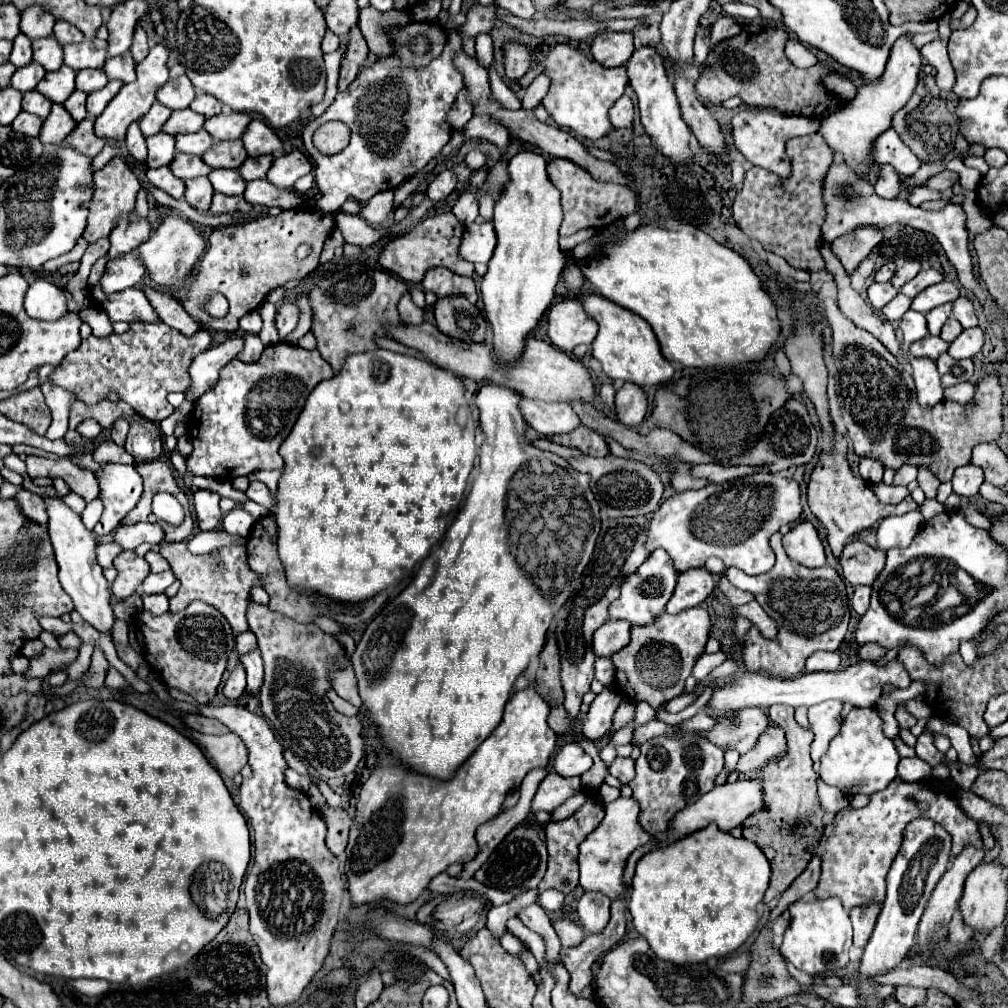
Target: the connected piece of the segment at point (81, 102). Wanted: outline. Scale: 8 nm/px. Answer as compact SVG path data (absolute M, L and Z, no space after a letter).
M74 91L66 101L64 101L64 107L66 107L66 111L70 111L70 115L76 119L76 121L82 121L86 115L88 115L88 111L86 111L86 93L84 91Z

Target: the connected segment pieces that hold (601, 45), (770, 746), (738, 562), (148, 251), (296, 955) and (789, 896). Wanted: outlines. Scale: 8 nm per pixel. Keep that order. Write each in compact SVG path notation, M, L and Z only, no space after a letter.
M618 31L602 33L592 43L592 55L602 67L626 65L634 51L632 39L634 39L632 33L618 33Z
M770 725L756 741L754 749L750 749L748 753L740 755L738 761L738 773L750 773L750 771L758 771L762 769L762 765L768 765L770 761L786 755L786 737L784 731L780 727Z
M758 473L738 483L708 485L698 491L682 491L666 499L654 511L646 529L646 549L664 549L678 573L694 567L704 567L708 557L724 561L726 569L736 567L748 575L770 571L774 557L770 557L768 539L782 525L798 521L802 513L798 483L772 473Z
M170 215L166 217L160 227L156 229L154 235L150 235L150 239L146 243L142 243L138 247L138 255L144 263L144 267L148 269L150 279L160 287L160 289L172 289L172 287L180 287L184 277L190 273L190 269L194 267L194 263L198 261L198 257L202 255L206 247L204 237L194 229L192 223L184 221L182 217Z
M204 705L200 709L202 715L218 719L230 731L240 735L240 739L250 751L252 777L244 779L240 785L240 809L254 829L254 861L246 873L244 895L250 913L250 933L258 943L264 965L268 967L268 999L272 1005L290 1005L300 999L302 991L310 985L312 977L318 973L324 957L330 951L330 939L338 923L340 901L346 891L346 883L338 869L338 859L324 843L326 821L320 813L312 809L306 793L288 787L284 781L284 771L288 769L288 763L284 759L284 747L276 741L268 721L240 705Z
M814 855L812 861L808 863L808 867L802 871L802 875L780 895L780 901L778 901L778 905L774 907L774 911L770 915L770 921L774 921L784 909L788 909L790 903L794 903L794 901L802 899L804 895L812 893L818 885L818 877L820 877L820 857Z

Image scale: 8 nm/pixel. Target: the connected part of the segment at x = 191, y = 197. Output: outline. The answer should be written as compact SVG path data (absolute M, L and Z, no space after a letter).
M196 177L196 179L186 181L184 197L194 209L208 211L210 203L212 203L212 195L214 195L214 189L212 189L212 183L208 181L208 177Z

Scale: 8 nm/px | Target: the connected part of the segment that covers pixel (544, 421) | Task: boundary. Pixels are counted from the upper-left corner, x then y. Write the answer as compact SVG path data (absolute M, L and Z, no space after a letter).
M520 397L518 407L526 423L540 435L570 433L580 425L580 419L574 415L568 403L550 403L542 399Z

